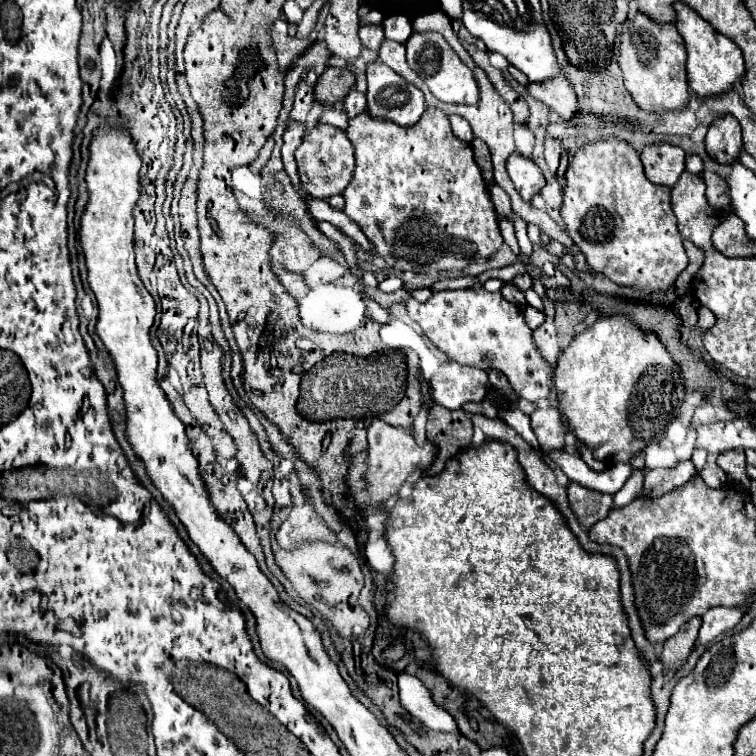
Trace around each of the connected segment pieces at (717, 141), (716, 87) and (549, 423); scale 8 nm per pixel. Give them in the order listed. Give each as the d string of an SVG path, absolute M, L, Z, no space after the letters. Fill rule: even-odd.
M734 116L716 118L706 134L706 152L720 164L728 164L738 160L740 150L742 150L742 134L738 120Z
M676 4L676 28L686 44L686 70L688 70L688 84L690 90L698 96L712 96L722 94L730 88L734 88L742 74L744 74L744 60L742 52L732 40L720 32L716 32L704 18L700 18L688 4Z
M538 408L530 418L532 418L532 430L538 436L544 452L564 448L568 428L564 428L564 416L560 416L558 408L546 408L546 410Z

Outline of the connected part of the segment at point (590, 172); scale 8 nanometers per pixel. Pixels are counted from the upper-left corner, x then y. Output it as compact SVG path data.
M602 136L596 142L584 144L574 154L566 170L560 216L570 238L576 242L576 246L580 246L592 270L606 274L620 286L636 286L650 292L668 290L670 286L674 286L678 274L688 266L688 256L682 246L682 236L670 204L670 192L670 188L660 188L644 176L640 154L630 142L616 136Z

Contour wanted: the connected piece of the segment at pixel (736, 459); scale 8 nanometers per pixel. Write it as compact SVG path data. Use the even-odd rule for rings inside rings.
M728 450L728 452L722 452L718 456L718 466L726 472L728 480L732 480L734 484L740 484L740 487L748 490L750 479L744 472L744 466L746 466L746 454L744 450Z

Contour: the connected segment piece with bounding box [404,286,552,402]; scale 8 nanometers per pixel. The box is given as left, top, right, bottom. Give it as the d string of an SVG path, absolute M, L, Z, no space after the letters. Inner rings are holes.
M482 286L468 290L440 290L426 302L408 298L404 304L410 318L420 324L430 342L450 360L472 368L496 368L504 372L514 392L532 402L552 394L550 364L540 356L522 310L516 304L510 304L500 292L488 292Z

